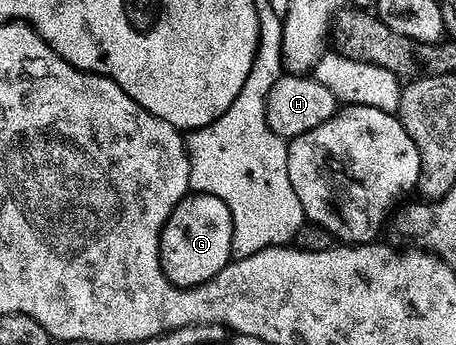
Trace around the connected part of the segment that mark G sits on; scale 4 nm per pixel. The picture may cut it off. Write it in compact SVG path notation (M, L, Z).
M190 193L189 197L177 205L165 226L165 231L161 233L161 265L165 267L165 275L169 281L181 290L193 290L196 286L210 285L230 269L229 261L234 261L234 258L233 217L227 204L210 194Z

